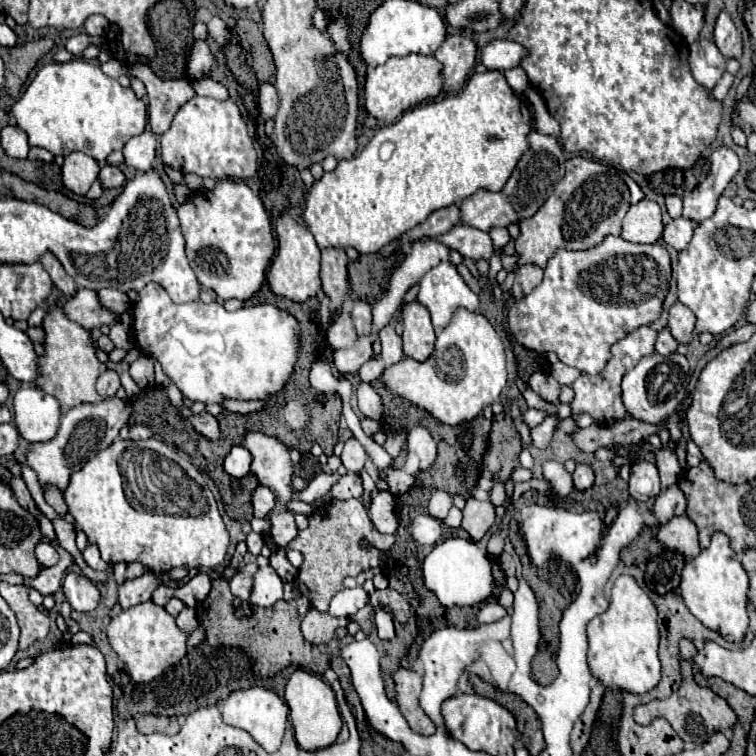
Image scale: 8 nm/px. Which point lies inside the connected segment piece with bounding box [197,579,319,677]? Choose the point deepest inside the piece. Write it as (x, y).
(271, 637)

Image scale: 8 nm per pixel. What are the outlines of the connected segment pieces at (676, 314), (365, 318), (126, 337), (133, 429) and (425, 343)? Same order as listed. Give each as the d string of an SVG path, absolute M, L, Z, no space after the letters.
M675 303L669 311L669 331L677 339L677 343L689 345L695 329L695 315L689 307L683 307L683 303Z
M355 301L351 305L351 317L353 317L353 325L357 329L357 335L369 335L371 333L371 305L367 301Z
M117 323L112 326L108 336L113 341L116 348L129 351L134 345L134 342L132 343L132 334L130 328L122 323Z
M131 425L131 427L121 429L123 439L149 439L151 435L153 435L153 431L145 425Z
M405 303L401 311L403 319L403 353L415 361L427 361L433 353L435 331L431 327L429 311L419 303Z

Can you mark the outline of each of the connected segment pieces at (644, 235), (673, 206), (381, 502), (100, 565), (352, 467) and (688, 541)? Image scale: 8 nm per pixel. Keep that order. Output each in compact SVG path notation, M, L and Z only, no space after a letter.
M639 201L631 205L623 219L621 237L631 243L655 243L661 237L661 209L655 201Z
M667 195L665 197L665 207L667 207L667 213L669 213L669 217L681 217L681 209L683 209L683 205L681 205L681 199L677 197L677 195Z
M379 491L373 497L371 507L369 507L369 515L371 515L371 521L379 533L395 533L397 531L399 521L395 517L393 505L395 505L393 495L389 491Z
M87 545L85 547L85 563L91 567L91 569L97 569L97 571L107 571L107 563L101 559L99 555L99 549L95 545Z
M355 437L347 439L343 453L341 453L341 463L345 465L345 469L351 473L359 473L363 469L365 461L367 461L367 455L365 455L363 445Z
M687 515L671 519L671 523L661 525L657 539L671 551L681 553L687 561L699 555L699 543L697 543L697 529L695 523Z

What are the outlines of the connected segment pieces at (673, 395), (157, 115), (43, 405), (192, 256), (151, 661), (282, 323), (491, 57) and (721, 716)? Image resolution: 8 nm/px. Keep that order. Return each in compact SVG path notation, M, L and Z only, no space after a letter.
M653 353L649 357L643 357L635 369L625 373L625 377L621 381L623 405L633 419L639 419L639 421L651 423L651 425L659 425L665 419L669 419L671 415L675 415L675 409L683 401L687 387L689 387L687 359L679 353L671 353L667 357Z
M131 65L127 75L137 77L145 83L149 95L149 125L155 135L163 135L175 117L175 113L195 97L193 85L187 79L161 81L153 75L147 65Z
M23 385L15 393L15 425L27 443L45 443L57 435L59 401L37 387Z
M221 179L217 181L213 191L199 191L193 193L181 207L179 207L179 221L181 221L181 233L187 243L187 259L197 275L199 283L207 289L213 289L217 297L221 299L239 299L245 301L253 297L263 281L265 271L275 253L275 239L269 213L263 207L263 201L259 195L255 195L245 181L233 181L233 179Z
M153 601L135 605L119 613L107 627L107 637L111 647L117 651L121 661L127 665L133 683L147 683L159 677L167 667L179 663L187 653L187 637L175 625L175 619Z
M147 283L143 291L139 291L139 301L131 305L131 329L133 329L133 337L139 349L143 349L145 353L149 353L153 359L157 359L165 371L165 375L179 387L179 391L183 393L183 397L187 397L189 401L201 401L201 403L223 403L225 399L265 399L271 395L277 395L285 383L289 381L289 375L293 371L293 365L297 361L299 355L299 327L293 315L289 315L287 311L281 311L273 305L255 305L255 307L241 307L237 311L225 311L223 305L211 301L211 303L203 303L203 301L193 301L193 303L183 303L183 305L175 305L169 295L163 291L163 287L159 287L157 283Z
M499 39L483 47L479 59L489 69L511 69L511 67L517 67L527 55L529 55L529 49L523 47L521 43Z
M681 639L679 643L681 647L681 671L683 671L683 683L679 687L679 691L663 701L651 701L647 705L639 705L635 707L635 721L639 725L649 725L653 719L663 717L671 723L671 727L677 731L677 735L691 745L701 745L707 743L715 733L723 731L723 729L731 729L737 723L737 715L733 713L733 709L727 705L727 701L719 695L715 695L711 689L707 687L699 687L693 679L693 659L691 655L697 653L695 645L689 639Z

